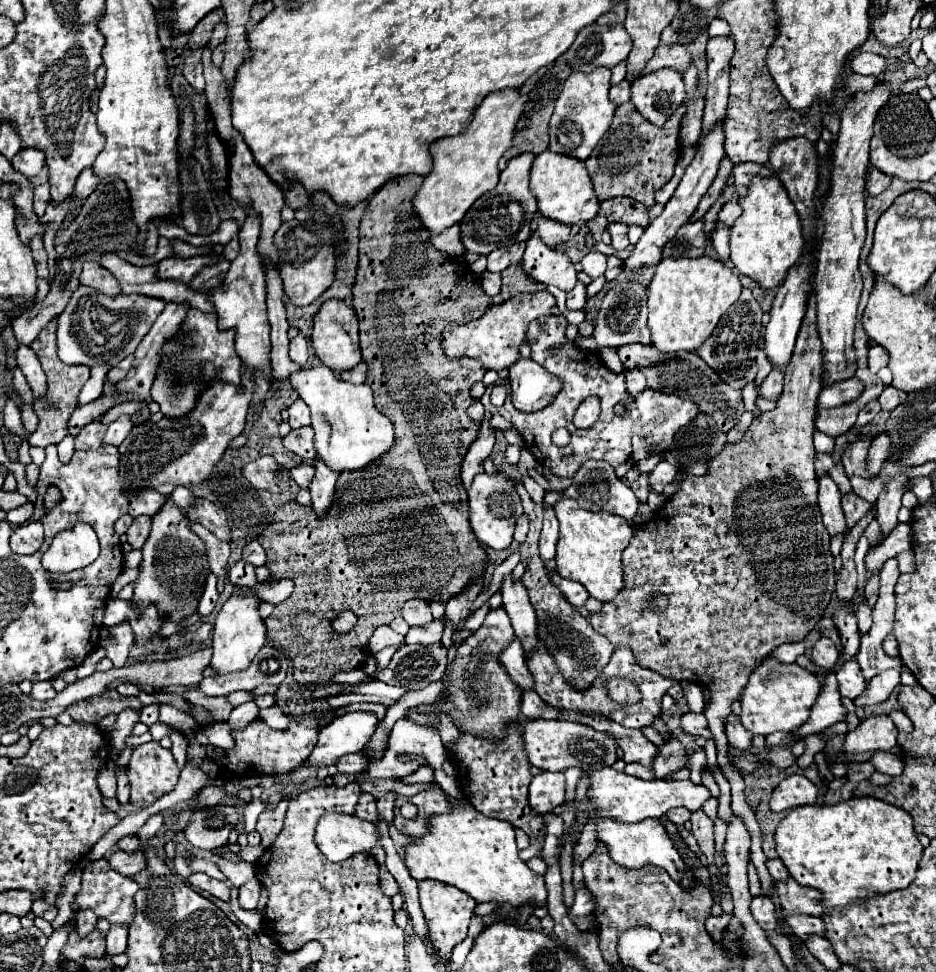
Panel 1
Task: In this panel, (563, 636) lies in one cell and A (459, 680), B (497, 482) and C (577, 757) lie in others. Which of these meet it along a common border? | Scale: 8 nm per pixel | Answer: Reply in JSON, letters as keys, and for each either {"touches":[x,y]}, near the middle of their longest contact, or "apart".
{"A":"apart","B":{"touches":[519,497]},"C":"apart"}

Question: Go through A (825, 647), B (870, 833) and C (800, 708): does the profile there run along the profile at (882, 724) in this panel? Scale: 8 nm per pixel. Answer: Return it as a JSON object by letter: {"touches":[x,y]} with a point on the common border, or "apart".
{"A":"apart","B":"apart","C":"apart"}

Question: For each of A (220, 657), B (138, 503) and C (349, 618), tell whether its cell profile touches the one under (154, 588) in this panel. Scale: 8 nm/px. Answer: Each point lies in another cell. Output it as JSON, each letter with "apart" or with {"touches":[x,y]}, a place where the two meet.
{"A":"apart","B":{"touches":[160,508]},"C":"apart"}

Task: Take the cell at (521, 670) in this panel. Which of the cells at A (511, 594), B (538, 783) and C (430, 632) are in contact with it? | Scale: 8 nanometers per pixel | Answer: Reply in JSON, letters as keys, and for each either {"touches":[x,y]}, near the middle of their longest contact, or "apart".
{"A":{"touches":[521,644]},"B":"apart","C":"apart"}

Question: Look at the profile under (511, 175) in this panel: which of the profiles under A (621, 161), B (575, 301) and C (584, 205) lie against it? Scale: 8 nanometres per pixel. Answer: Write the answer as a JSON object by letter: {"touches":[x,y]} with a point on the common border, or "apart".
{"A":"apart","B":"apart","C":{"touches":[531,189]}}

